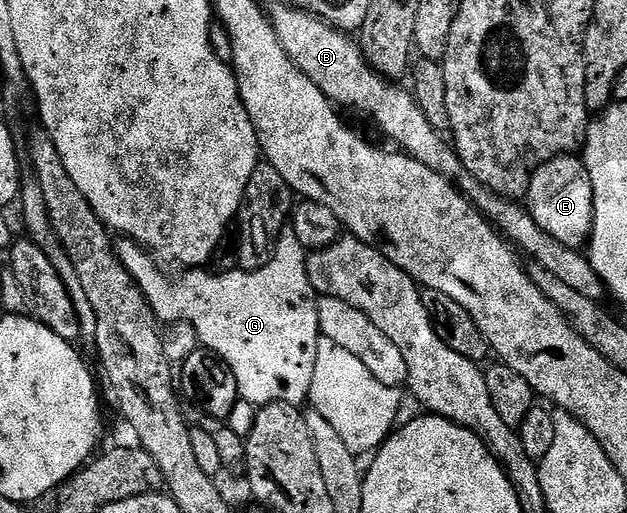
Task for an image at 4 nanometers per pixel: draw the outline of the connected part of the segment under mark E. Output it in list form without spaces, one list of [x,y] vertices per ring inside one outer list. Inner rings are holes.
[[[568,154],[540,164],[531,176],[531,185],[527,187],[525,207],[533,222],[537,222],[545,234],[565,246],[582,249],[588,243],[591,225],[595,222],[593,186],[582,159],[578,155]]]

